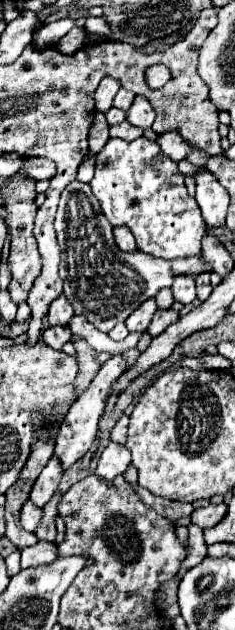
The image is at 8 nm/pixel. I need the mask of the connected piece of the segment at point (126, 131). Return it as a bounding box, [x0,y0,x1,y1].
[109,121,143,141]

